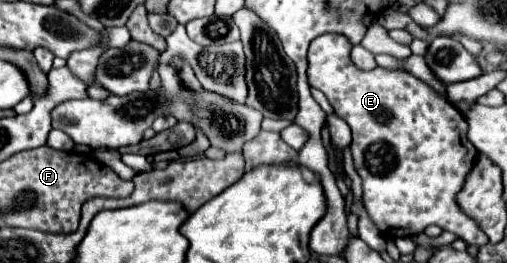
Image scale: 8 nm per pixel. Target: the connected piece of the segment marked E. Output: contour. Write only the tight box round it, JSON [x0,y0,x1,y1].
[308,34,488,246]

